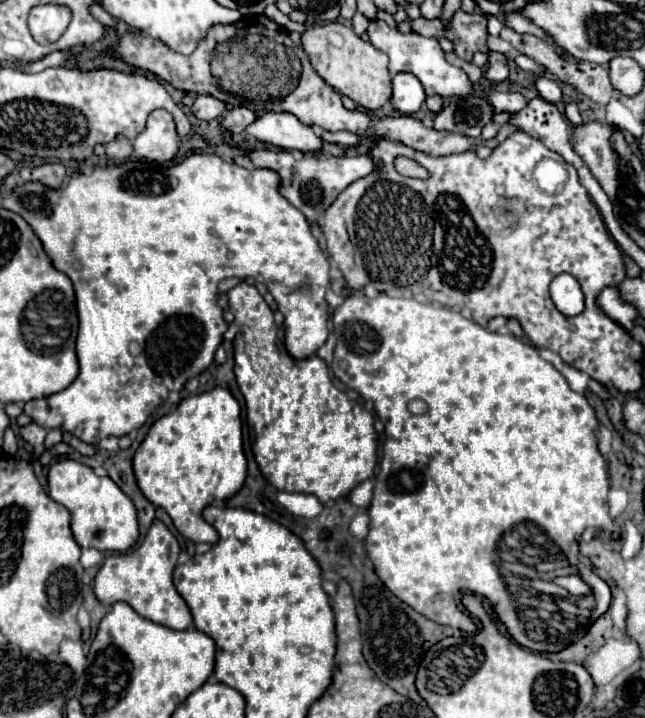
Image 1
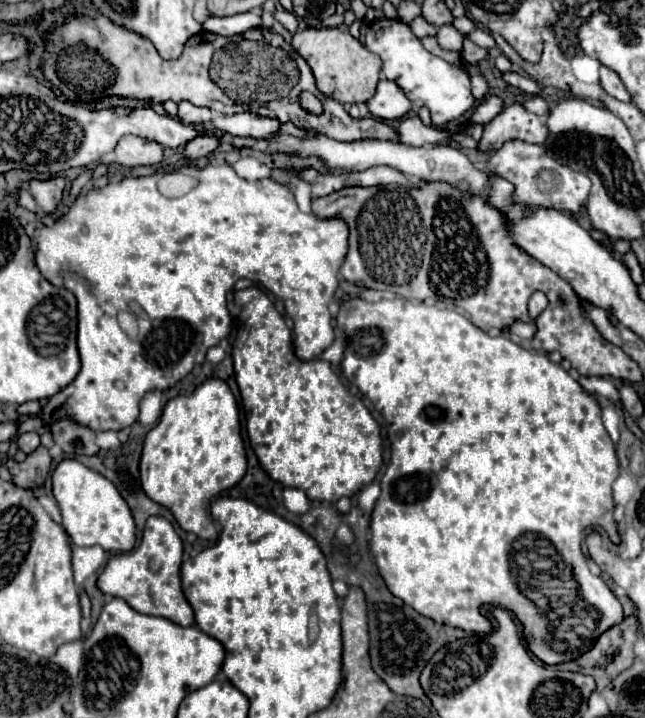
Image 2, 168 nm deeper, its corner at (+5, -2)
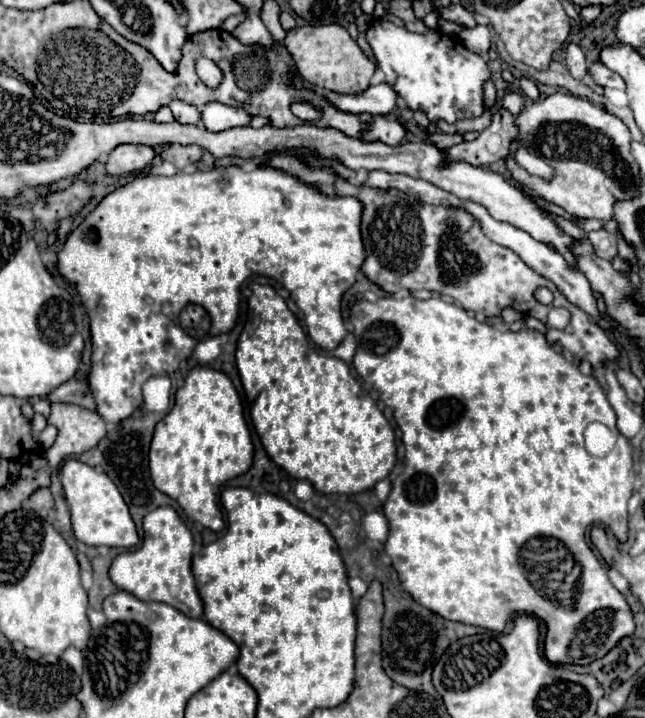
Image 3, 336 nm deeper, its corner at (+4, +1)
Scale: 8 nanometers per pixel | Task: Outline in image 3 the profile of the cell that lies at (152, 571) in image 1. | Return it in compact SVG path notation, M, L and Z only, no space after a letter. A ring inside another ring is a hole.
M169 506L157 508L143 518L143 544L137 550L119 554L111 568L111 582L125 592L131 592L139 600L171 604L175 610L183 612L189 618L203 616L203 602L197 594L193 572L191 572L191 550L193 536L189 528L181 522L177 512Z

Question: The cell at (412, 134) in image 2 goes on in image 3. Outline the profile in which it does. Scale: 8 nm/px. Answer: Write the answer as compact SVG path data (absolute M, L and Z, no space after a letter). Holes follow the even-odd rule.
M377 116L371 128L363 134L363 140L381 140L389 146L397 146L407 134L407 128L399 120L389 120L387 116Z

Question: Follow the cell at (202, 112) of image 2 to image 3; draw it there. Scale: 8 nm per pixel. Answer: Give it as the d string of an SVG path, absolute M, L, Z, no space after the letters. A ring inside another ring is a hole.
M173 100L169 104L169 108L171 108L175 120L181 124L199 124L201 122L201 112L191 104L183 104L181 100Z

